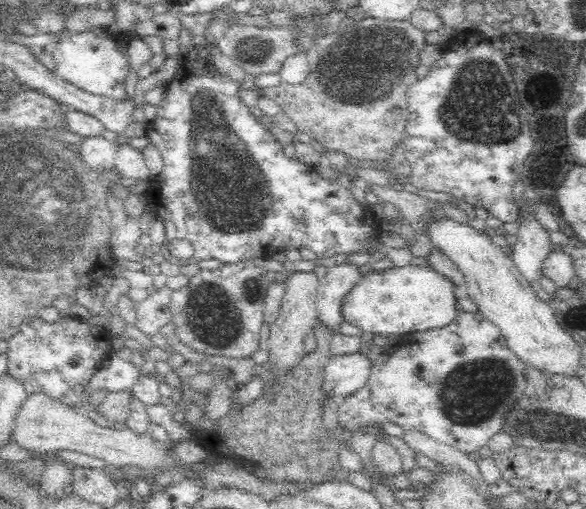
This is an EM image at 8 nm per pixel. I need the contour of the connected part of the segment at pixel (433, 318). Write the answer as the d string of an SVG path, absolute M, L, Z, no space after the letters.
M406 265L387 268L376 274L366 272L344 300L342 313L346 323L364 334L398 337L437 330L450 325L461 312L458 308L458 283L430 266Z

